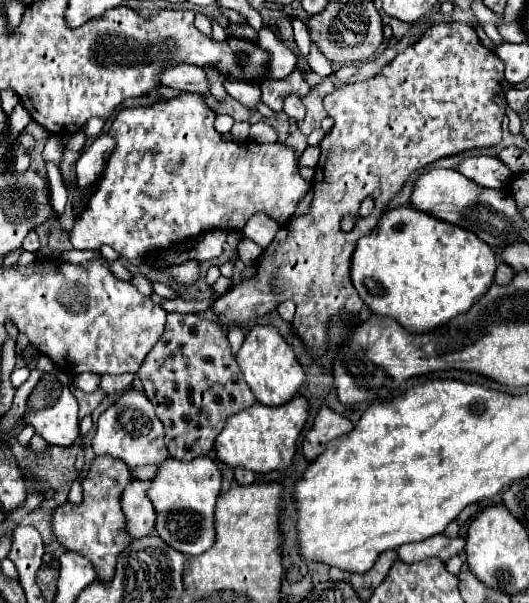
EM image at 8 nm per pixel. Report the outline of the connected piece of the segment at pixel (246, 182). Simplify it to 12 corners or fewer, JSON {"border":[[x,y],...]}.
{"border":[[186,91],[122,109],[74,249],[136,263],[310,187]]}

